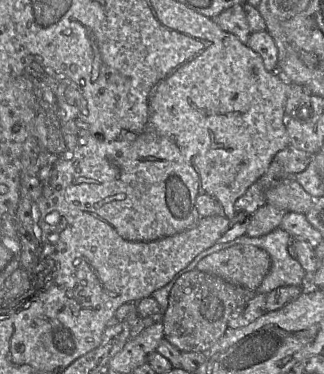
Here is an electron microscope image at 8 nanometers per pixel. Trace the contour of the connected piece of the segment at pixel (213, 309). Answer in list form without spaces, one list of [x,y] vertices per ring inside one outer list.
[[[194,269],[182,274],[168,296],[168,306],[162,313],[164,338],[181,352],[206,352],[228,329],[228,321],[235,309],[256,294],[234,285],[219,276]]]

